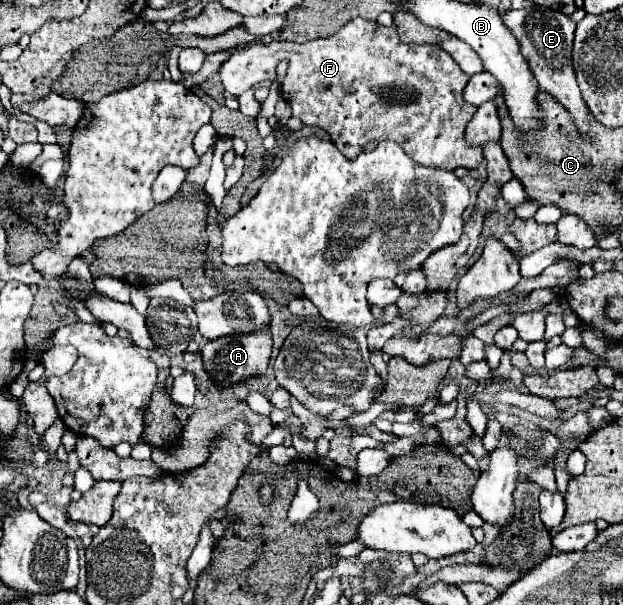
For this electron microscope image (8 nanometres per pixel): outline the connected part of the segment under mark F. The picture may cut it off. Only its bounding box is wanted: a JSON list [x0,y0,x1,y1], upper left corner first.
[220,17,482,171]

